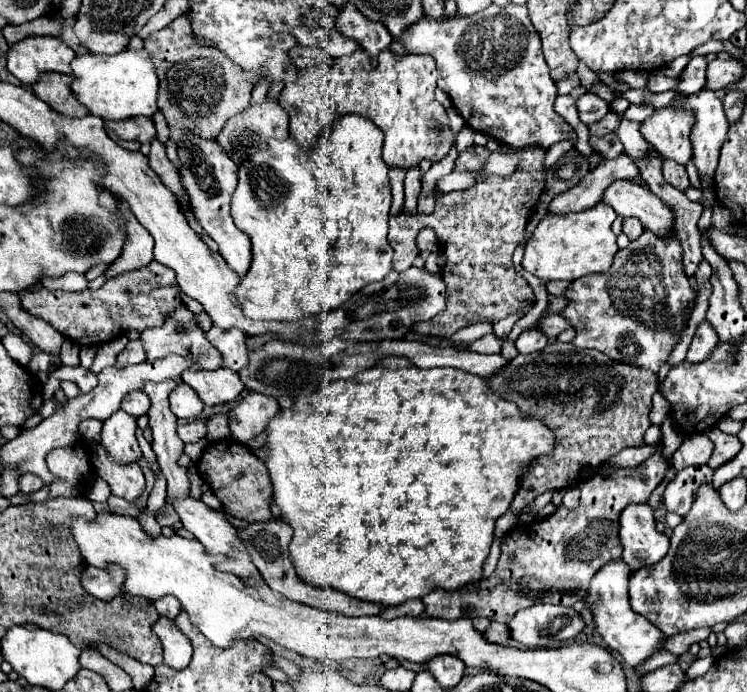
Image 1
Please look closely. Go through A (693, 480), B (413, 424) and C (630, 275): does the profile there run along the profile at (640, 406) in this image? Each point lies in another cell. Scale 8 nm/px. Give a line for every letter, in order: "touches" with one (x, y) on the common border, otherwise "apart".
A: apart
B: touches (534, 462)
C: touches (611, 359)

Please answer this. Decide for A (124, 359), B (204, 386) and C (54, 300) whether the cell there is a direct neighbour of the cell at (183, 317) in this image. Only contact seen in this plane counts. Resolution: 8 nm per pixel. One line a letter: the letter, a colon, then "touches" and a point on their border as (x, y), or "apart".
A: touches (143, 348)
B: touches (205, 369)
C: touches (163, 319)

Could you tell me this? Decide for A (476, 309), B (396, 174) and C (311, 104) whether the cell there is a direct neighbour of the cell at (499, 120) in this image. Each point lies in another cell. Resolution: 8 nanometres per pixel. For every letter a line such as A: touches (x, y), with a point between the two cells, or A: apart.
A: touches (531, 145)
B: apart
C: touches (434, 61)

